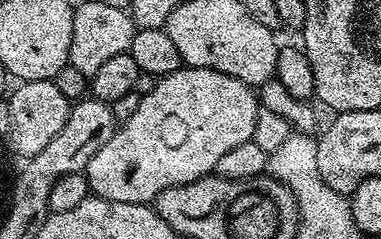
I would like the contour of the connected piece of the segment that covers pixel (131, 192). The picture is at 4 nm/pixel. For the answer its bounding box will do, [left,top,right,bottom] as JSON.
[86,65,262,204]

